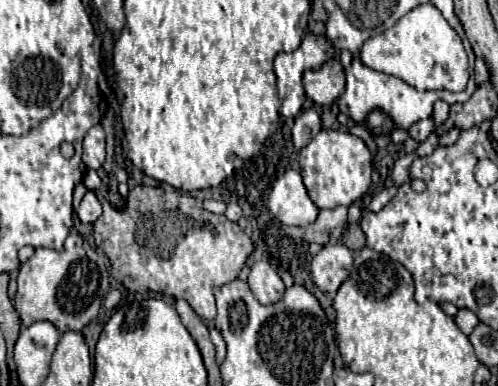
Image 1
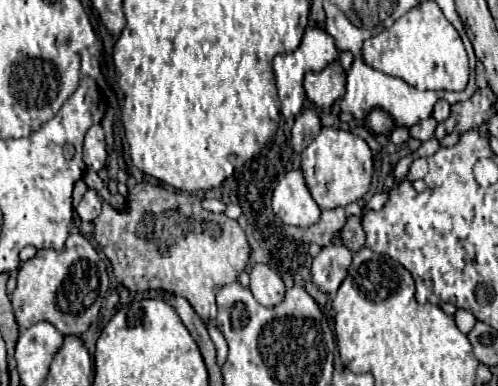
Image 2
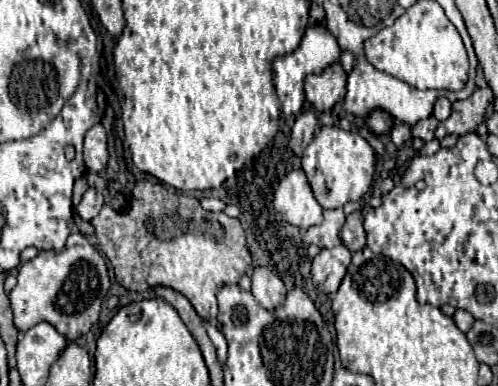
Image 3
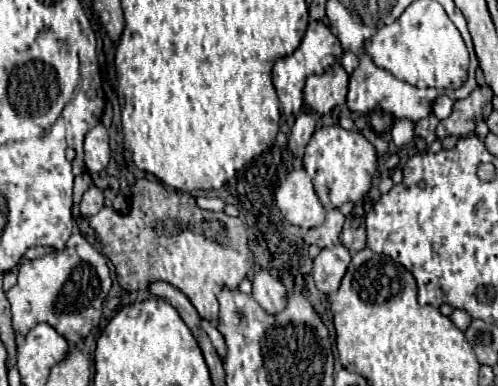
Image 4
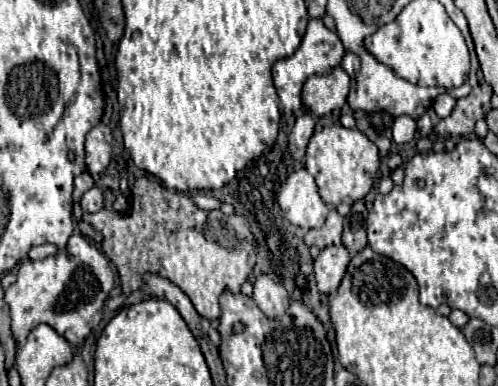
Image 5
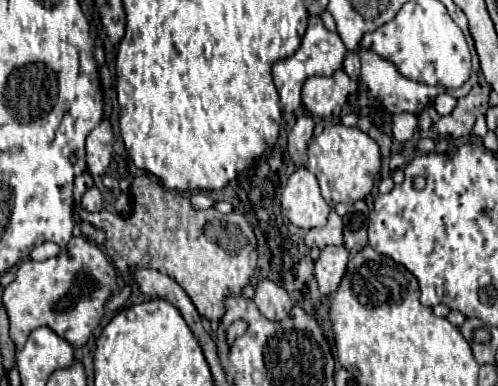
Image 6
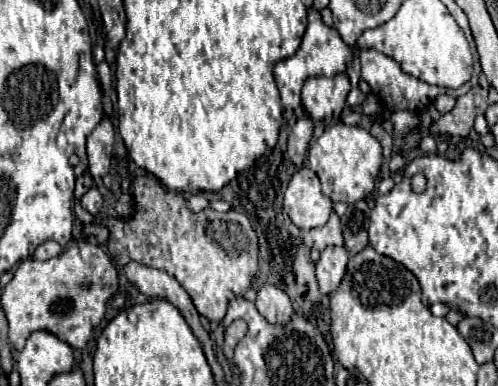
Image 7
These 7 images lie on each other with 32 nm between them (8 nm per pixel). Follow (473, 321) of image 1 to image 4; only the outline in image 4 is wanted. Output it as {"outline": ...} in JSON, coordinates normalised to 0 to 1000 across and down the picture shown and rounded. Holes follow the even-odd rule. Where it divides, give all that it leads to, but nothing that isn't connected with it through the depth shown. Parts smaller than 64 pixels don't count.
{"outline":[[[914,801],[912,813],[904,819],[904,829],[920,845],[928,860],[944,845],[944,834],[948,834],[948,819],[940,813],[940,808],[932,808],[932,803],[926,801]]]}

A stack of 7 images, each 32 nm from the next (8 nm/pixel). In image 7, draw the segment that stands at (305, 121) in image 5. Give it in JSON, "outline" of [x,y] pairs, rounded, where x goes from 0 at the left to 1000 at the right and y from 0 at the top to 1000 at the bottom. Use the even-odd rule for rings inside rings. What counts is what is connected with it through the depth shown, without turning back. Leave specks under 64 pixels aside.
{"outline":[[[618,301],[598,306],[590,332],[582,337],[582,352],[578,352],[578,409],[594,430],[610,425],[618,368],[627,358],[627,337],[631,337],[631,321],[627,321],[627,306],[618,306]]]}

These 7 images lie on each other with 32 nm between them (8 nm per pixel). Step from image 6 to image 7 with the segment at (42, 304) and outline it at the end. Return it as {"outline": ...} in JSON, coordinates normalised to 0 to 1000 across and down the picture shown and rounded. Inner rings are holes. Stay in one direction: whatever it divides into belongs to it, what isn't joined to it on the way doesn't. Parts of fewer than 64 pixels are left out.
{"outline":[[[145,622],[141,637],[124,658],[116,658],[112,668],[88,674],[88,679],[52,668],[36,689],[24,731],[4,751],[4,798],[20,839],[20,881],[24,881],[28,912],[40,912],[48,902],[52,876],[68,855],[96,855],[120,881],[129,881],[133,891],[141,891],[145,902],[169,902],[189,850],[209,824],[209,793],[217,772],[233,756],[233,746],[237,746],[237,705],[225,674],[201,637],[177,632],[173,622]]]}

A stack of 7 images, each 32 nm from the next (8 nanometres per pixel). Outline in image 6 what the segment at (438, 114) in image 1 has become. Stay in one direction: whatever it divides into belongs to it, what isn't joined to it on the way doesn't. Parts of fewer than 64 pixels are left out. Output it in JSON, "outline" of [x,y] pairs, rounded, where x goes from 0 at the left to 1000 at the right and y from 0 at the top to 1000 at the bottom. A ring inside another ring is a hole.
{"outline":[[[880,244],[880,254],[876,254],[876,264],[871,264],[871,280],[876,280],[876,290],[884,295],[884,301],[900,301],[904,290],[908,290],[908,280],[916,275],[916,254],[908,254],[904,244]]]}

